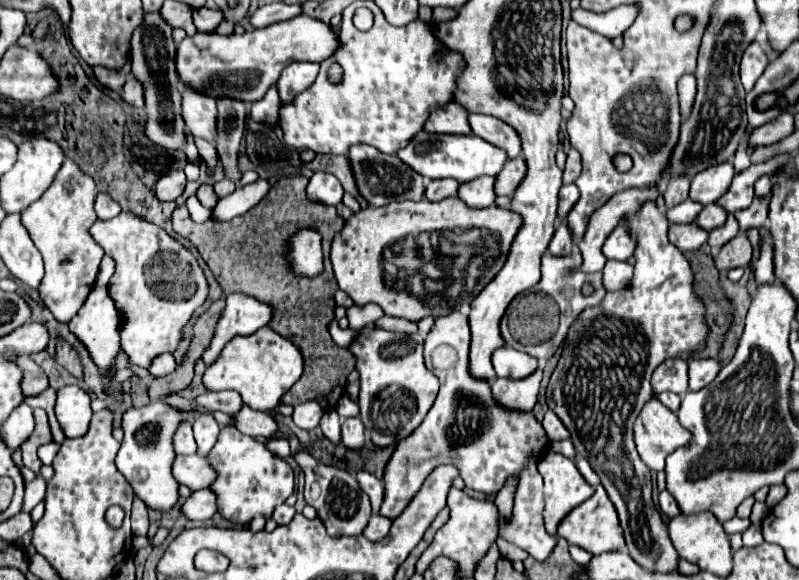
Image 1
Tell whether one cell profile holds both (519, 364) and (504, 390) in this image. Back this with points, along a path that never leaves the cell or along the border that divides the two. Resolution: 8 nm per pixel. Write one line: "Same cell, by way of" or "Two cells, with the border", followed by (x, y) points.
Two cells, with the border (497, 378), (509, 378), (509, 380), (520, 380), (524, 377), (531, 376), (532, 373), (535, 373), (536, 369), (539, 368), (541, 364)

